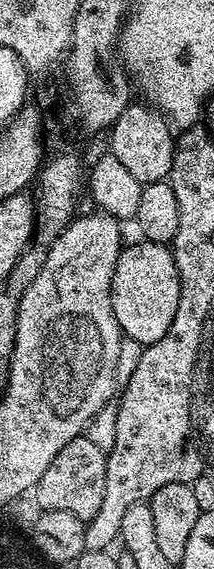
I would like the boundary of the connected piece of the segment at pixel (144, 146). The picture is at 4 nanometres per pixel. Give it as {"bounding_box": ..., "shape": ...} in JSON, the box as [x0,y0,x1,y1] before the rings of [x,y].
{"bounding_box":[107,103,176,186],"shape":[[[129,103],[122,114],[112,123],[107,133],[110,154],[126,166],[126,171],[133,178],[138,178],[141,186],[150,182],[162,182],[168,180],[172,174],[172,163],[176,153],[176,140],[174,139],[174,128],[166,119],[165,113],[157,112],[155,108],[147,103]]]}

